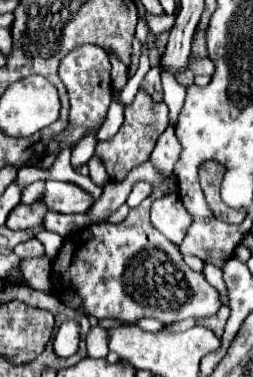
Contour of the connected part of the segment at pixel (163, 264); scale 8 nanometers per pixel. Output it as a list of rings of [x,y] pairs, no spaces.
[[[153,187],[153,193],[139,207],[131,209],[129,217],[121,221],[119,225],[95,223],[73,235],[67,235],[55,259],[49,259],[47,255],[33,257],[33,259],[21,259],[19,263],[21,283],[37,291],[53,291],[55,287],[63,291],[73,289],[79,295],[81,307],[85,309],[85,313],[89,313],[95,319],[113,317],[119,321],[137,321],[143,317],[151,317],[163,323],[175,323],[187,317],[197,317],[197,319],[211,317],[221,307],[217,289],[211,287],[201,273],[195,273],[187,267],[177,245],[173,245],[167,237],[163,237],[149,219],[151,203],[155,199],[161,199],[163,195],[165,191],[161,187]]]

